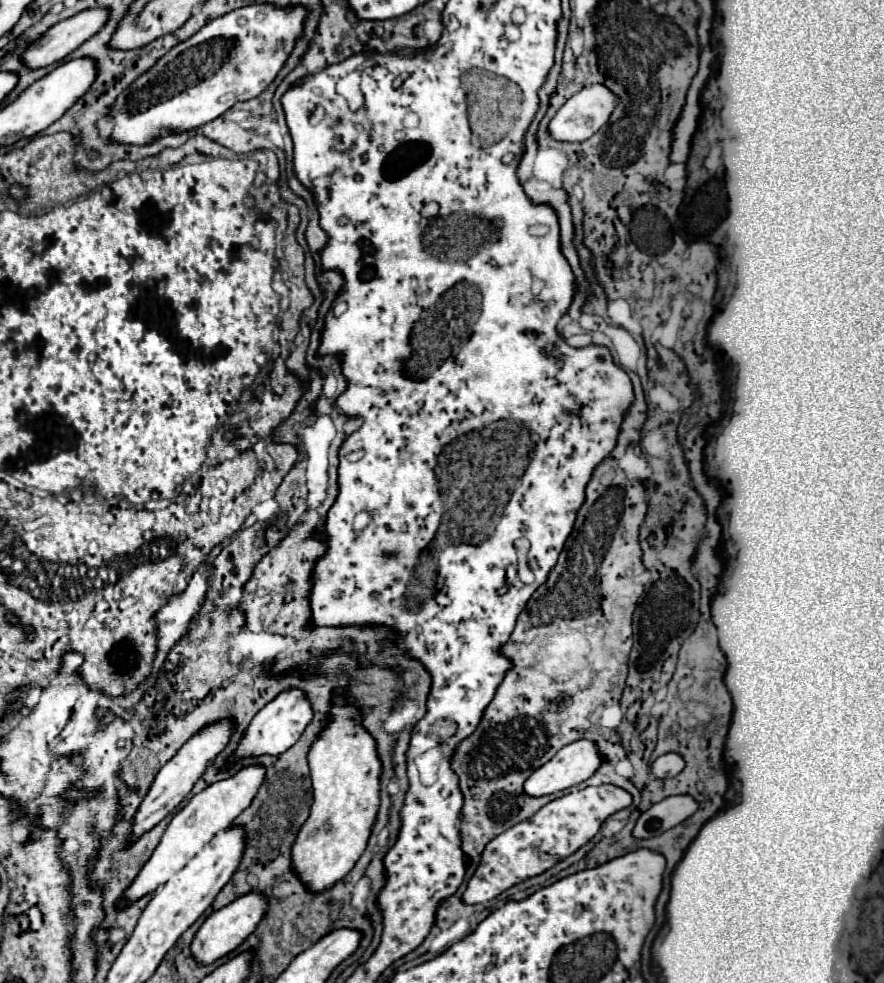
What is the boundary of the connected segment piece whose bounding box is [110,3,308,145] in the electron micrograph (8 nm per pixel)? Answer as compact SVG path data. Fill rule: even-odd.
M250 3L210 21L194 37L170 49L150 71L140 75L128 89L124 89L118 95L118 101L110 111L114 123L112 139L118 143L136 143L136 145L150 143L162 131L164 133L188 131L200 127L226 113L232 105L258 97L280 73L296 41L304 35L306 19L308 9L304 5L278 7L272 3Z

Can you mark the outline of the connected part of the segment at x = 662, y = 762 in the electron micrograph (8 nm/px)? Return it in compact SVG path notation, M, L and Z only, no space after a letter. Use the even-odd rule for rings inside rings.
M666 753L652 763L652 773L656 777L674 777L686 767L686 761L678 753Z

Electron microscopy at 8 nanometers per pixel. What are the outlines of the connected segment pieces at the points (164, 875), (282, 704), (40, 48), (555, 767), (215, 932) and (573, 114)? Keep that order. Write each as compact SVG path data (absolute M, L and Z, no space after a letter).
M246 765L240 771L236 771L234 775L230 775L228 779L216 781L212 785L208 785L204 791L196 793L188 805L184 809L180 809L172 821L168 823L160 845L154 849L152 857L148 859L148 863L142 867L142 871L138 873L136 881L128 887L128 891L124 893L126 901L134 901L140 899L142 895L154 891L158 885L166 883L176 871L180 871L218 831L226 829L232 825L232 821L252 803L254 793L258 793L262 781L266 779L266 769L264 765Z
M290 687L280 691L270 703L266 703L252 719L248 731L242 735L240 745L238 745L238 755L242 757L256 757L256 755L280 755L284 751L288 751L304 733L304 729L308 727L308 723L312 721L312 705L308 695L298 689L298 687Z
M86 9L56 23L36 43L32 43L32 47L22 55L22 61L32 69L62 61L98 33L98 29L106 25L108 17L110 9Z
M578 739L562 747L548 763L536 769L524 783L524 791L532 797L540 797L574 787L592 777L600 765L602 755L598 751L598 743Z
M246 893L238 899L234 899L232 903L228 903L226 907L214 911L198 929L190 949L196 961L200 963L214 963L216 959L228 955L230 951L234 951L238 945L244 943L244 939L256 929L258 921L262 919L262 913L266 913L266 897L262 897L262 893Z
M606 85L582 87L560 107L548 129L558 141L586 141L606 125L614 105L618 105L618 97Z

